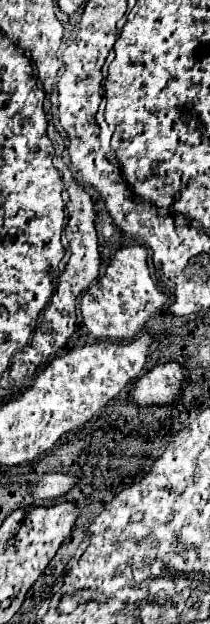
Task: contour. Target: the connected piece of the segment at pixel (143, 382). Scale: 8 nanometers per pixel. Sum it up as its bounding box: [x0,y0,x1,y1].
[130,363,186,405]

